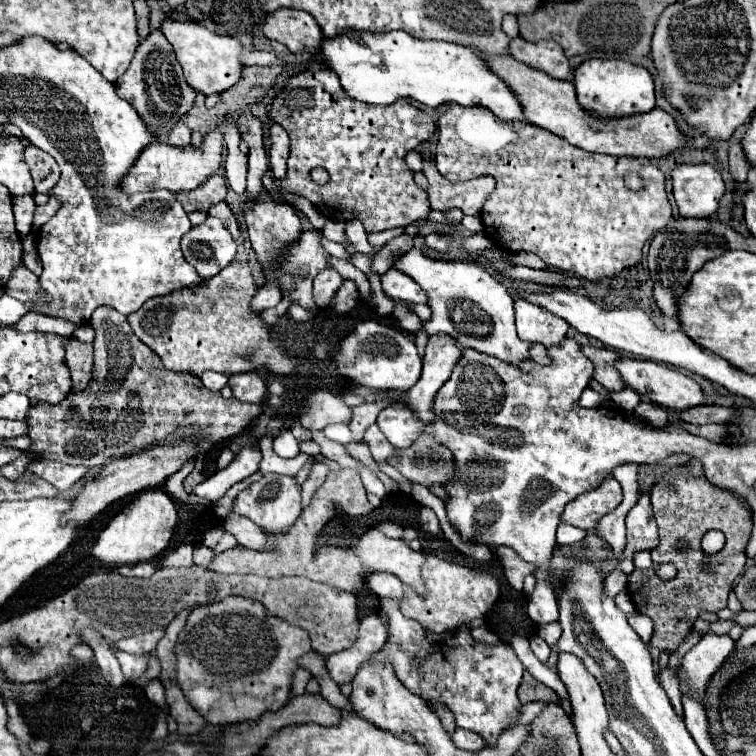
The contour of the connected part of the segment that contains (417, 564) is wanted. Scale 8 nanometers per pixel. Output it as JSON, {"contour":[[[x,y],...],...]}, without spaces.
{"contour":[[[369,530],[355,546],[355,554],[369,572],[389,572],[403,584],[411,586],[417,594],[425,594],[425,584],[419,572],[425,556],[421,552],[413,552],[403,540],[387,538],[379,530]]]}

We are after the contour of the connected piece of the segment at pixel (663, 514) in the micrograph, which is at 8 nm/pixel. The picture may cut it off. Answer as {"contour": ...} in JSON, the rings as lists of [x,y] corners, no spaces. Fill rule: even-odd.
{"contour":[[[687,464],[669,466],[663,472],[663,476],[651,488],[651,504],[653,504],[653,514],[655,514],[657,526],[659,526],[659,544],[657,544],[657,548],[653,548],[651,558],[655,564],[671,562],[677,568],[677,576],[673,580],[661,580],[653,568],[645,568],[645,570],[635,568],[629,574],[627,590],[629,590],[629,596],[635,604],[635,608],[641,610],[641,614],[647,614],[649,618],[653,618],[653,622],[655,622],[655,632],[653,632],[649,644],[659,650],[673,652],[683,642],[685,634],[691,630],[691,626],[701,610],[717,612],[727,606],[727,598],[733,588],[733,582],[745,570],[745,562],[747,562],[745,548],[751,538],[753,516],[751,516],[751,510],[745,506],[745,502],[735,498],[729,490],[711,484],[705,476],[691,476]],[[707,530],[721,530],[727,538],[725,546],[715,554],[705,554],[701,550],[701,538]],[[679,542],[685,542],[687,546],[679,548]]]}

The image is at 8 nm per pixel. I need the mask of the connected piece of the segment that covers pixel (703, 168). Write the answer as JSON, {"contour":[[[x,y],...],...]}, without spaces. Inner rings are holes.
{"contour":[[[683,164],[673,170],[673,194],[681,218],[711,218],[725,192],[721,174],[709,164]]]}

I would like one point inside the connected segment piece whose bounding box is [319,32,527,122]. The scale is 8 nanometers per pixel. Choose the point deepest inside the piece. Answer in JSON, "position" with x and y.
{"position":[375,69]}

